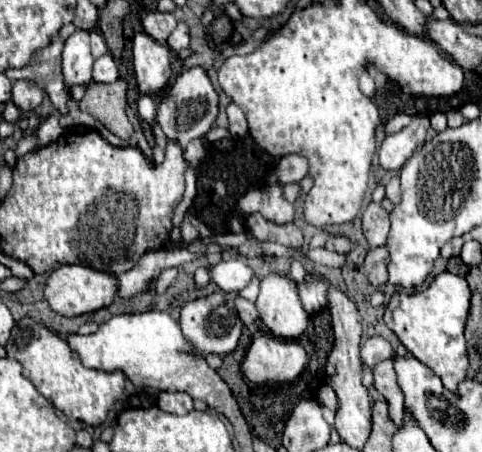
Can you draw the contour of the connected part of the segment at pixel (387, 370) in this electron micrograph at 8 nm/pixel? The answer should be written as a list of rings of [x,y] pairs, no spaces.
[[[387,359],[379,363],[379,367],[373,367],[375,375],[375,389],[389,401],[389,419],[403,427],[405,423],[405,395],[397,383],[397,375],[393,369],[393,361]]]

